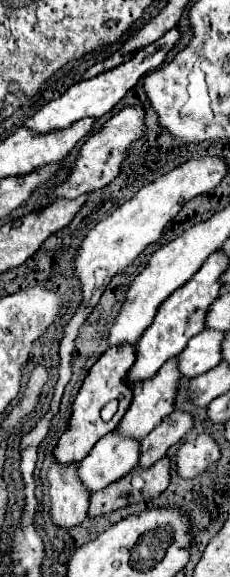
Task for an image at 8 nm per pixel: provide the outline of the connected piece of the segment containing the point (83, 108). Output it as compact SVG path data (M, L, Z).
M177 27L171 29L171 31L167 31L159 41L155 41L153 45L147 45L145 49L137 51L123 65L117 65L115 69L109 69L107 73L101 73L101 75L97 75L93 79L87 79L87 81L81 81L81 83L71 85L59 99L47 103L31 119L27 119L25 125L29 129L33 129L33 131L47 133L47 131L55 131L55 129L65 129L65 127L69 127L71 123L75 123L75 121L79 121L83 117L101 117L101 115L109 113L127 95L127 91L131 91L137 85L137 81L143 75L147 75L149 71L157 69L165 61L167 53L179 43L179 39L181 39L181 31Z

